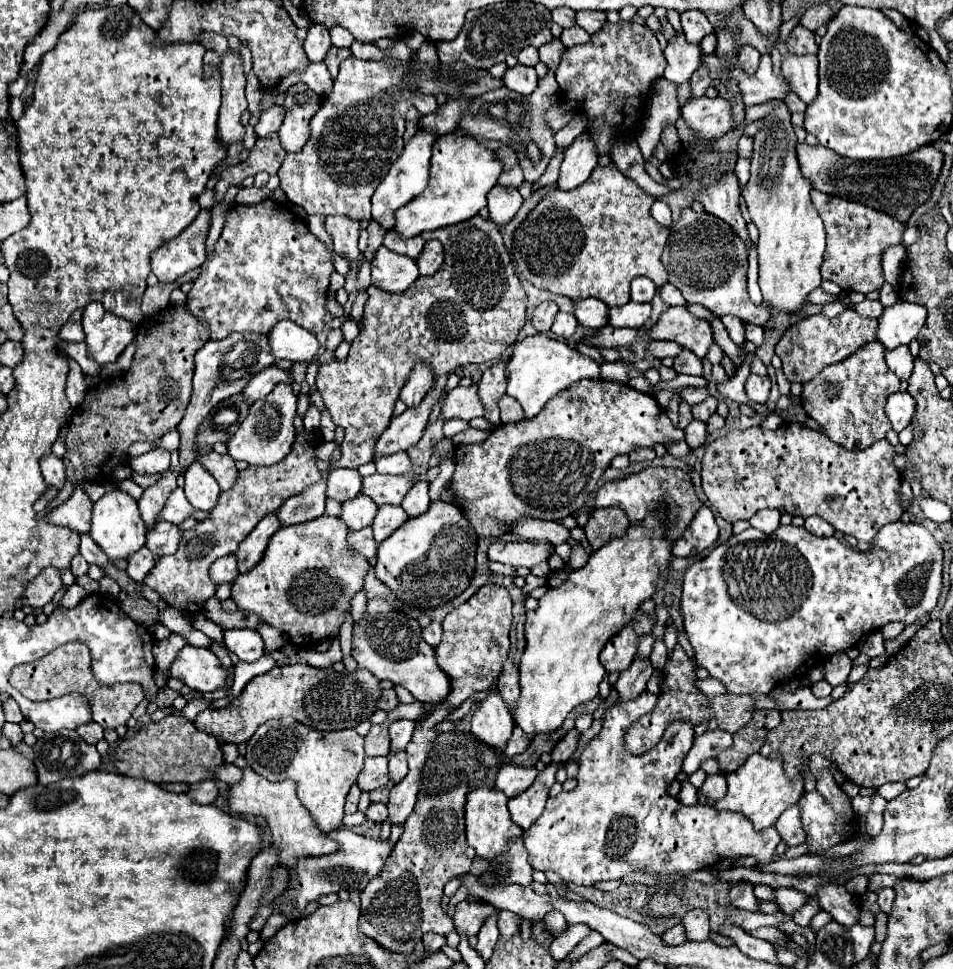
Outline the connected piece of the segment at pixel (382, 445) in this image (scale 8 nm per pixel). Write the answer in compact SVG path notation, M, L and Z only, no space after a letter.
M432 390L418 408L408 408L400 416L394 416L390 426L384 430L374 446L374 460L384 454L394 454L414 446L422 438L428 426L428 416L442 394L446 394L446 390Z

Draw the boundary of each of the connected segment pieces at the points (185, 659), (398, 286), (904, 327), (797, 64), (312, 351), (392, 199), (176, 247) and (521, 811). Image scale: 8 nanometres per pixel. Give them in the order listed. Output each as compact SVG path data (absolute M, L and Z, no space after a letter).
M184 646L170 666L170 676L198 692L214 692L226 686L226 670L208 648Z
M380 246L372 260L372 284L388 292L404 292L418 278L416 260Z
M898 300L894 306L886 306L878 318L876 340L888 350L902 344L910 344L926 322L926 310L920 304Z
M794 56L782 58L782 76L790 84L790 90L800 96L802 102L810 104L818 96L818 60L816 56Z
M288 320L278 322L270 330L268 346L276 360L284 358L290 362L310 362L320 350L320 344L314 334Z
M416 132L414 138L410 138L410 142L404 146L404 152L400 156L400 160L396 160L386 178L380 182L380 186L376 188L374 196L372 196L372 220L376 220L384 230L392 230L396 220L394 220L394 212L398 208L402 208L404 204L408 204L416 194L420 194L424 190L424 186L428 184L428 168L430 168L430 148L434 144L438 136L432 132Z
M202 210L196 220L176 238L162 244L150 258L152 272L160 282L174 282L188 270L198 268L206 260L206 236L210 226L208 210Z
M548 764L534 780L534 784L518 794L516 798L508 800L508 810L512 814L512 820L522 828L528 830L532 826L532 822L542 814L544 804L548 800L548 792L554 784L554 776L558 772L560 764Z

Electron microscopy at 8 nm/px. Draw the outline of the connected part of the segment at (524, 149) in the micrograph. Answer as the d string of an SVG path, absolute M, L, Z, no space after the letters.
M548 72L546 78L542 78L538 82L538 88L530 96L520 96L508 88L498 88L498 90L482 94L482 96L476 96L468 104L468 110L462 112L464 116L460 118L458 128L468 132L470 136L484 136L490 140L506 142L510 148L514 148L518 152L520 168L524 170L524 178L528 182L536 182L544 174L544 170L556 150L554 132L546 124L546 118L544 118L546 110L554 102L558 102L558 82L556 82L554 74Z

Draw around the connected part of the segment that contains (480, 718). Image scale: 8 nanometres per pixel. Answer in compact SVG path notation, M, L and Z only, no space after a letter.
M496 692L480 702L478 710L472 716L470 732L484 744L492 746L494 750L504 752L506 742L512 736L512 728L514 728L514 720L508 708L504 706L504 700Z

